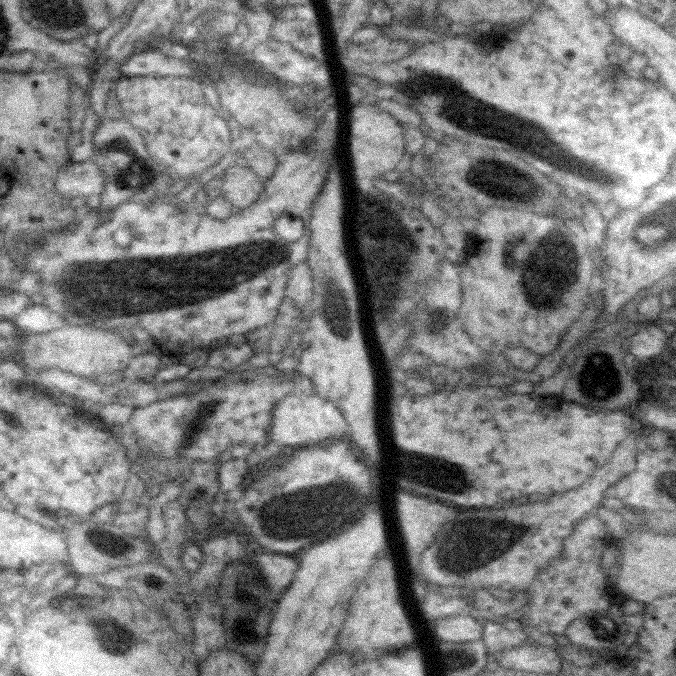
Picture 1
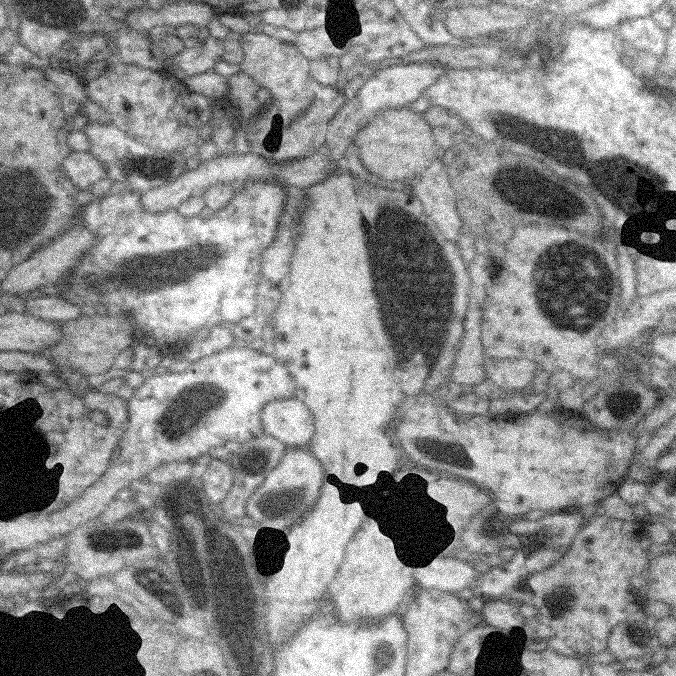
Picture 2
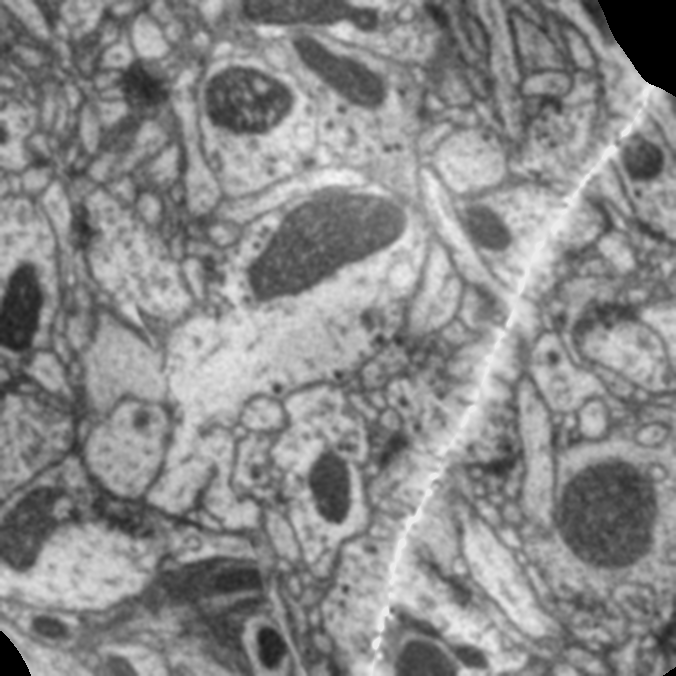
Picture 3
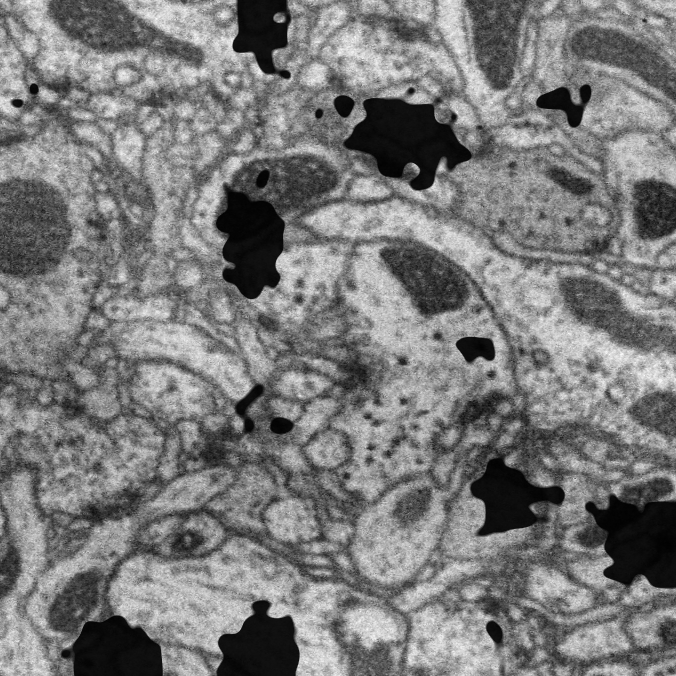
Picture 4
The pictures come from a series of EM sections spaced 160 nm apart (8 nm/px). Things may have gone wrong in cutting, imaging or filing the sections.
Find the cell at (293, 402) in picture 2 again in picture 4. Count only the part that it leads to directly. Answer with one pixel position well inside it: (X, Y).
(326, 450)

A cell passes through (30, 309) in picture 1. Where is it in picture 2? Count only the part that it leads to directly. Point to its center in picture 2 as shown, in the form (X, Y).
(51, 309)

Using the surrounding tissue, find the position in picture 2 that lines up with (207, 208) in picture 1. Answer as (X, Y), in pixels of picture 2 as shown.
(179, 200)

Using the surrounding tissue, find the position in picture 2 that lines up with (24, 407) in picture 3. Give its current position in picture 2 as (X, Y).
(472, 614)

